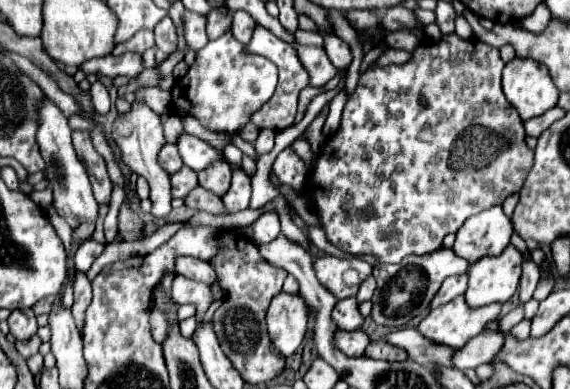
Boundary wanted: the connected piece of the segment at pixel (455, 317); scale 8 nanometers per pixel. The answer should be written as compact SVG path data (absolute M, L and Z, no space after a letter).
M464 296L442 304L418 324L418 330L432 342L452 346L460 350L470 338L486 328L488 322L498 320L502 310L500 302L492 302L482 308L470 308Z

